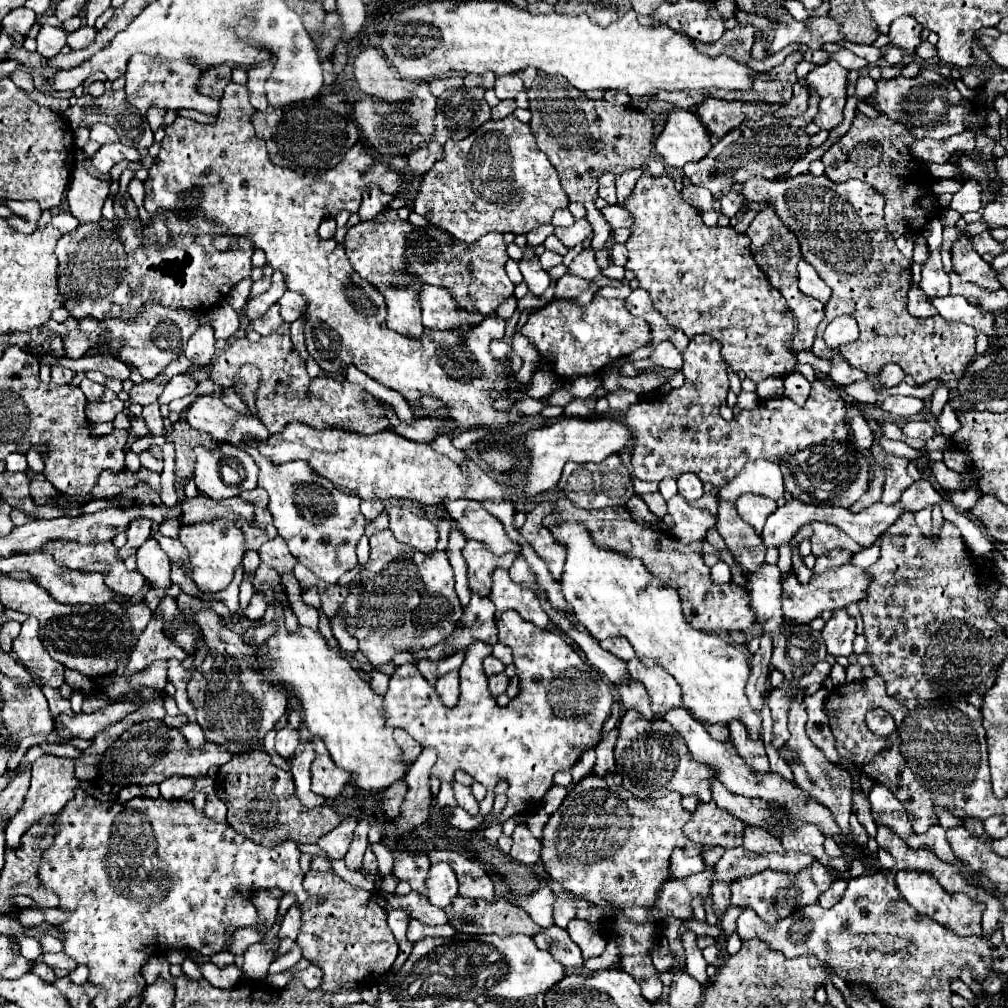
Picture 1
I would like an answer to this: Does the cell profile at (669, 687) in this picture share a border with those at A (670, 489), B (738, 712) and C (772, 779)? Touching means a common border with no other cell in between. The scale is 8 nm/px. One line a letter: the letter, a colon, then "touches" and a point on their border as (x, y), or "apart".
A: apart
B: touches (667, 673)
C: touches (673, 708)

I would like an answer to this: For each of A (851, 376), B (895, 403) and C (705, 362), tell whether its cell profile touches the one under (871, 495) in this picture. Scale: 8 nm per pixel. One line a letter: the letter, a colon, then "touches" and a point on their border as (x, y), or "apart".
A: apart
B: apart
C: touches (865, 490)

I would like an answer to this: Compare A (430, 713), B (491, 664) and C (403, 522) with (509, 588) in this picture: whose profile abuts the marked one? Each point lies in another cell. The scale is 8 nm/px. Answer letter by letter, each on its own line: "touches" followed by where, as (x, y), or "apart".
A: touches (522, 618)
B: apart
C: apart

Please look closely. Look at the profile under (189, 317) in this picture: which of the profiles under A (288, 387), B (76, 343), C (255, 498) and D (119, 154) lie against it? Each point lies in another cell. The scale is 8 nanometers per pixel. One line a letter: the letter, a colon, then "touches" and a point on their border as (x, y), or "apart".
A: apart
B: touches (85, 333)
C: apart
D: apart

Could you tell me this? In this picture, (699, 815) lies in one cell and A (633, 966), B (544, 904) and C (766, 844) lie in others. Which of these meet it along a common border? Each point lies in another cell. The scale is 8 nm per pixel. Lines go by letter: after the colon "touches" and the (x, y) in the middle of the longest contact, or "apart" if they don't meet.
A: touches (684, 826)
B: apart
C: touches (742, 835)

